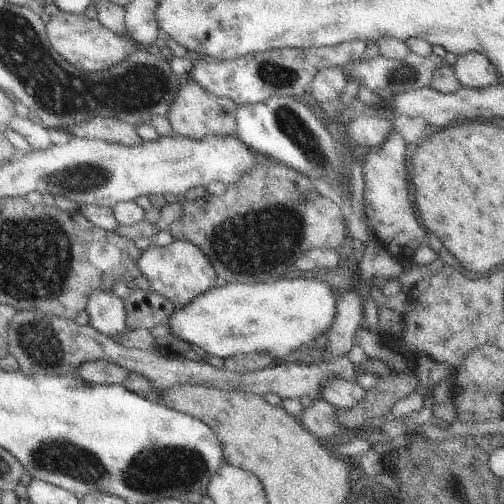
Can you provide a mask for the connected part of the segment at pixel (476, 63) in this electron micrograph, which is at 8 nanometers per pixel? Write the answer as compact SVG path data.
M476 51L459 55L453 67L462 87L486 88L498 83L500 78L497 68L488 57Z

